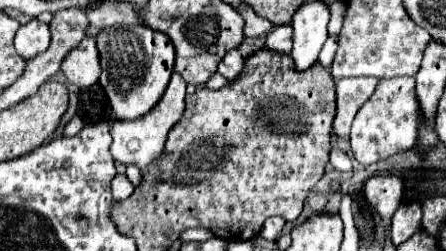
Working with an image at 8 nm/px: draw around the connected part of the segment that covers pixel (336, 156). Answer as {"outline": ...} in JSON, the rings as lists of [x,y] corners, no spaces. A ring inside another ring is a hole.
{"outline":[[[331,150],[331,160],[329,162],[335,166],[335,170],[351,170],[351,160],[341,150]]]}

